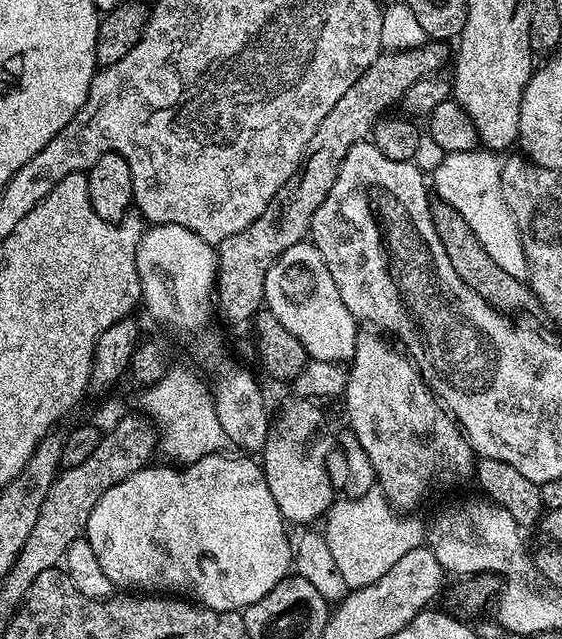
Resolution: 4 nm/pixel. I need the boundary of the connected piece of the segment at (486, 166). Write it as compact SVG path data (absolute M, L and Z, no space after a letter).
M486 147L456 153L444 152L441 163L430 174L429 181L433 186L434 196L453 207L469 223L470 230L477 235L478 242L485 247L489 258L506 274L526 282L529 274L519 228L505 203L505 195L501 195L503 162L504 158L498 152Z

